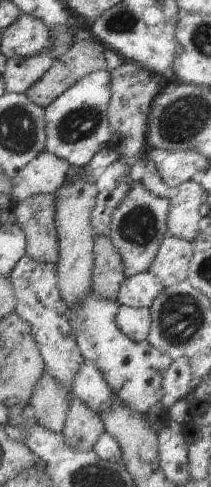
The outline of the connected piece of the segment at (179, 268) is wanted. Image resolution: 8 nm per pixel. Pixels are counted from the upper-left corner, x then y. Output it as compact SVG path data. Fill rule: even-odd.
M167 234L149 271L164 287L186 281L194 251L193 242Z

